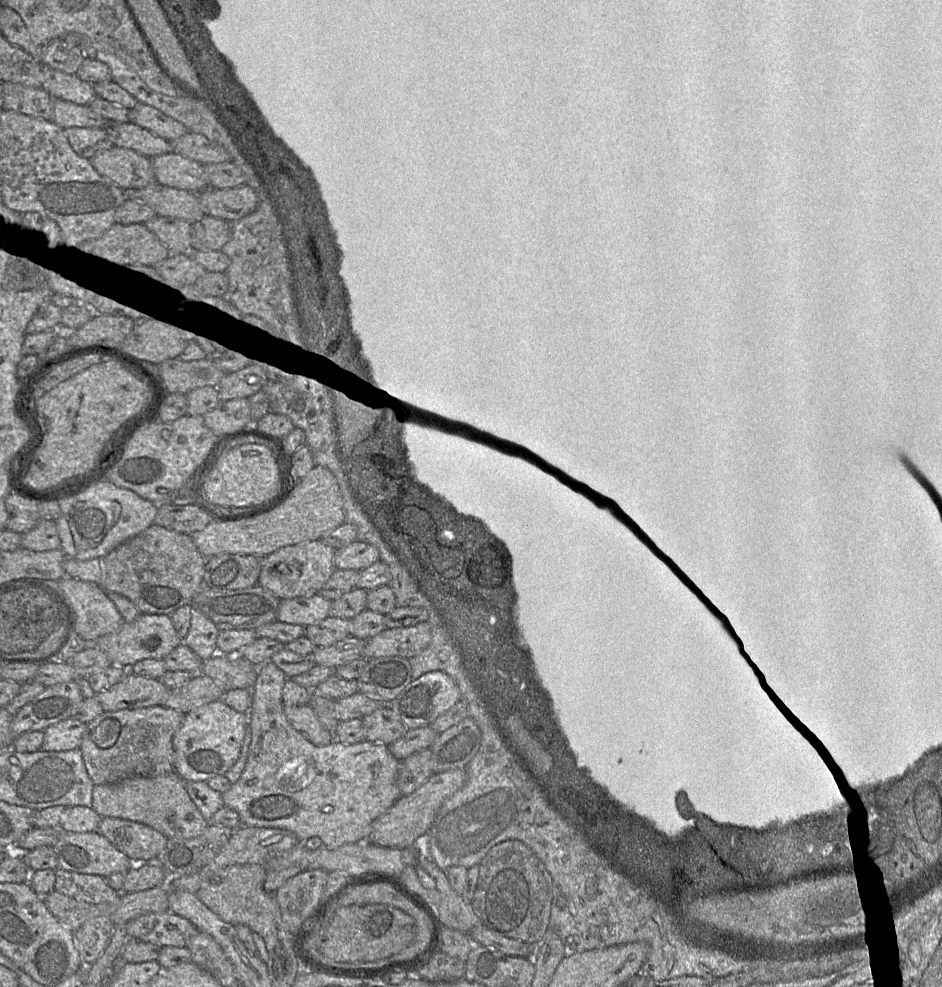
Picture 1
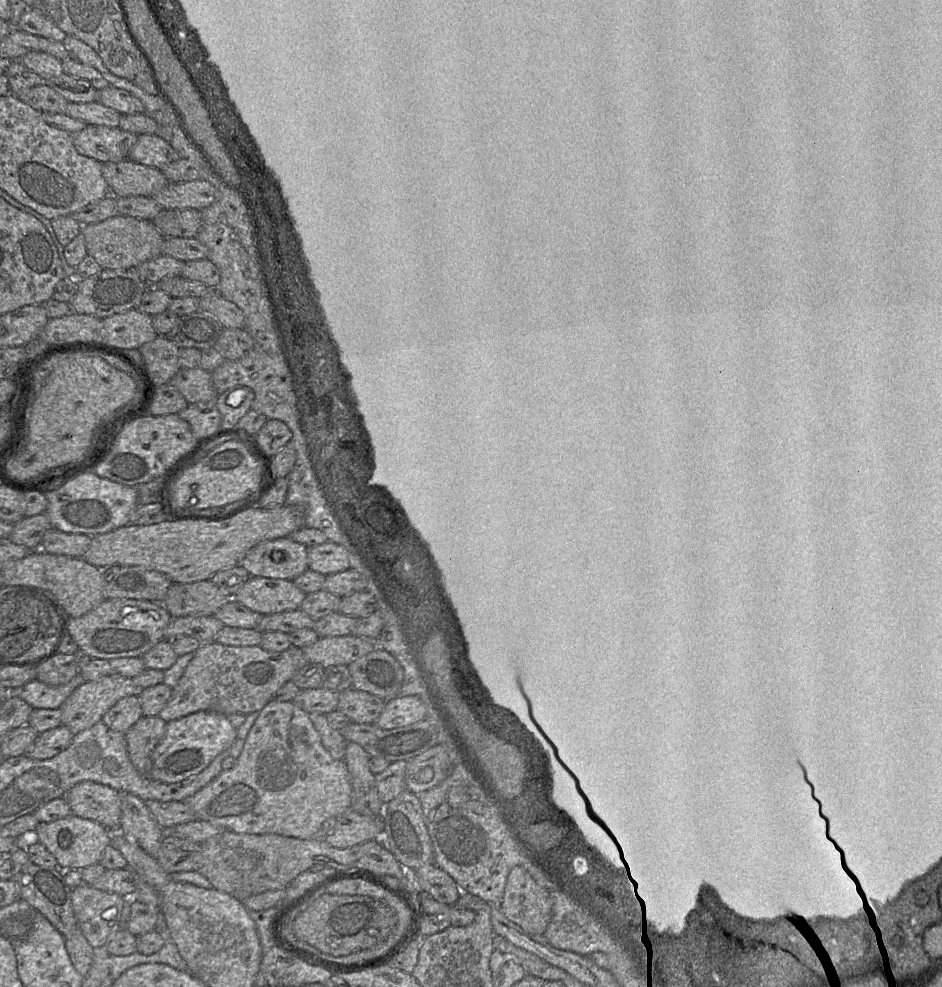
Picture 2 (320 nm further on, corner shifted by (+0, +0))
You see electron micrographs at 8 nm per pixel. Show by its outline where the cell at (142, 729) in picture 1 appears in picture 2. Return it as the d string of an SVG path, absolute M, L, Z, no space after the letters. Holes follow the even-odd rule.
M130 695L113 705L101 720L110 729L126 733L142 716L138 695Z

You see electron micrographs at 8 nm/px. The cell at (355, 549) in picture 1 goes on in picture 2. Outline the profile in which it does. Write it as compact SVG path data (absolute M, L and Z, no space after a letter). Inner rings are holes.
M333 542L308 548L308 569L324 576L350 569L347 550Z

